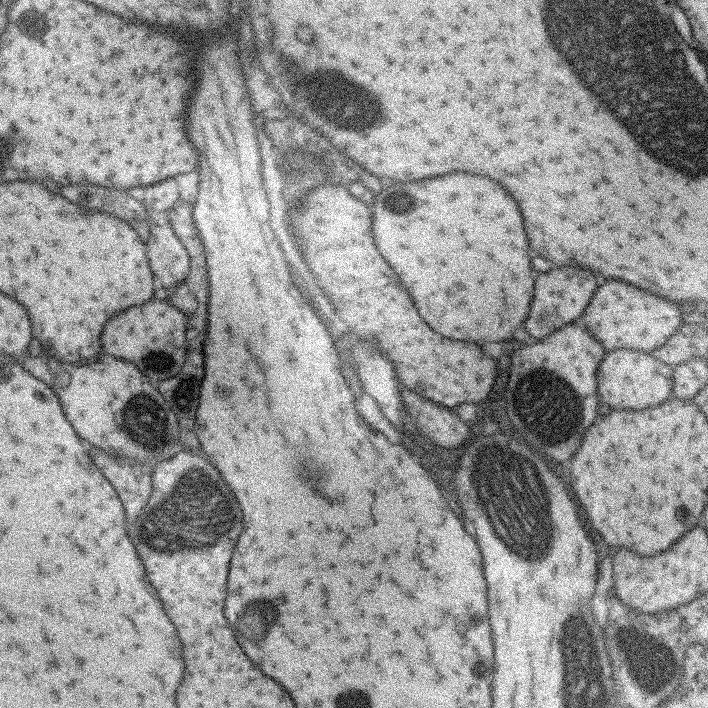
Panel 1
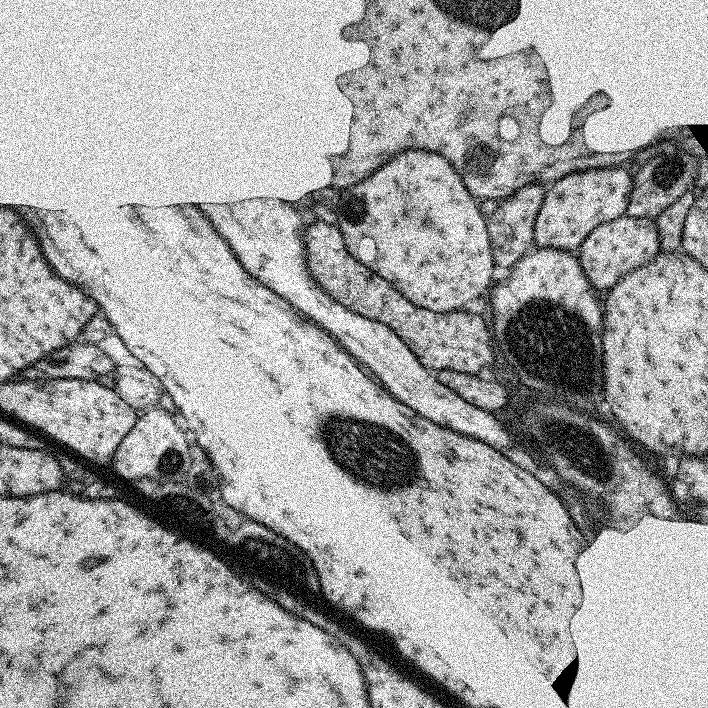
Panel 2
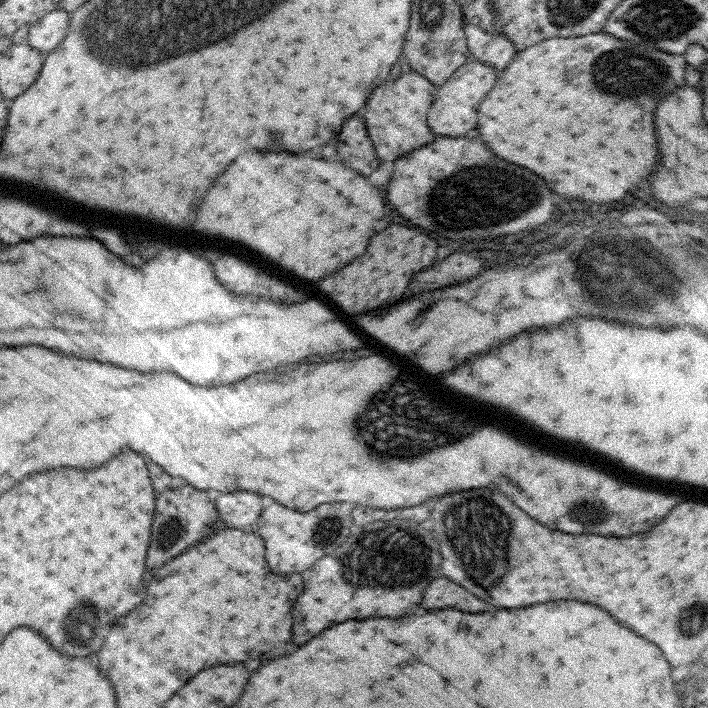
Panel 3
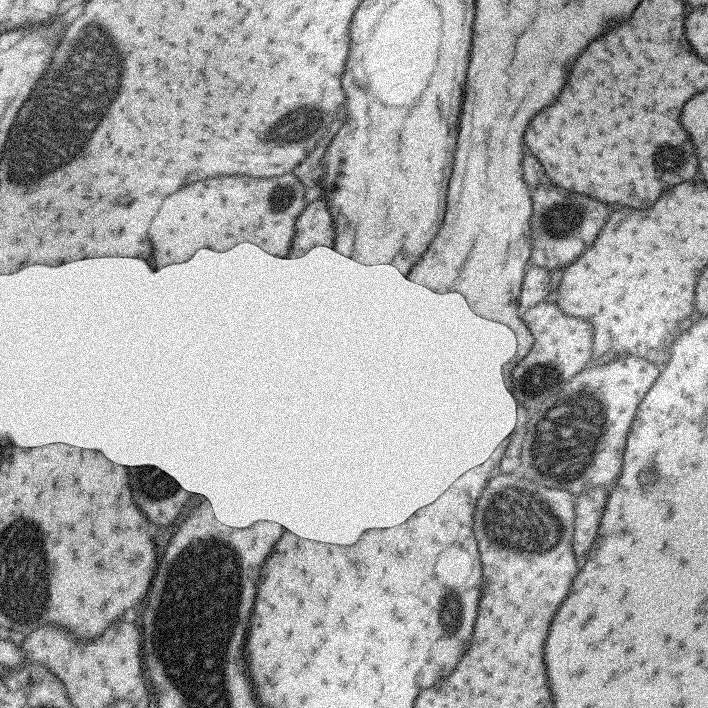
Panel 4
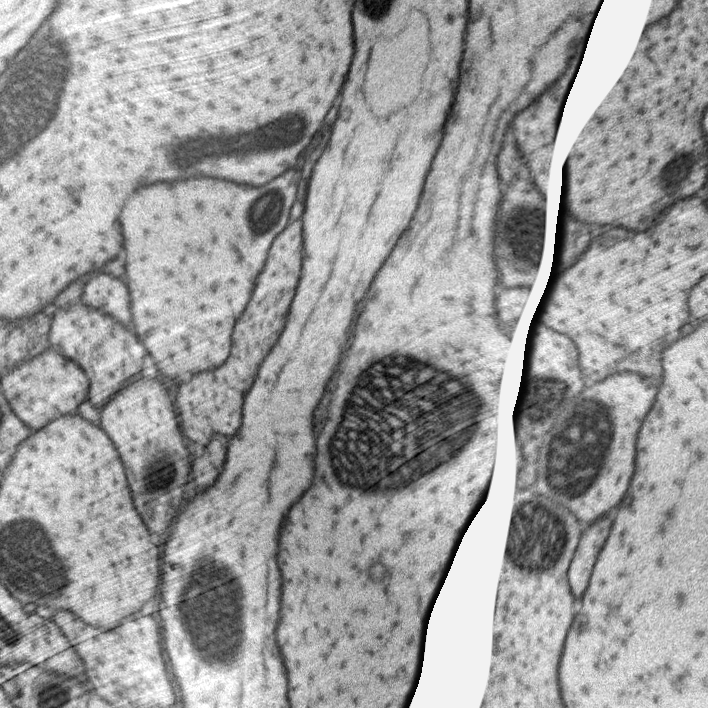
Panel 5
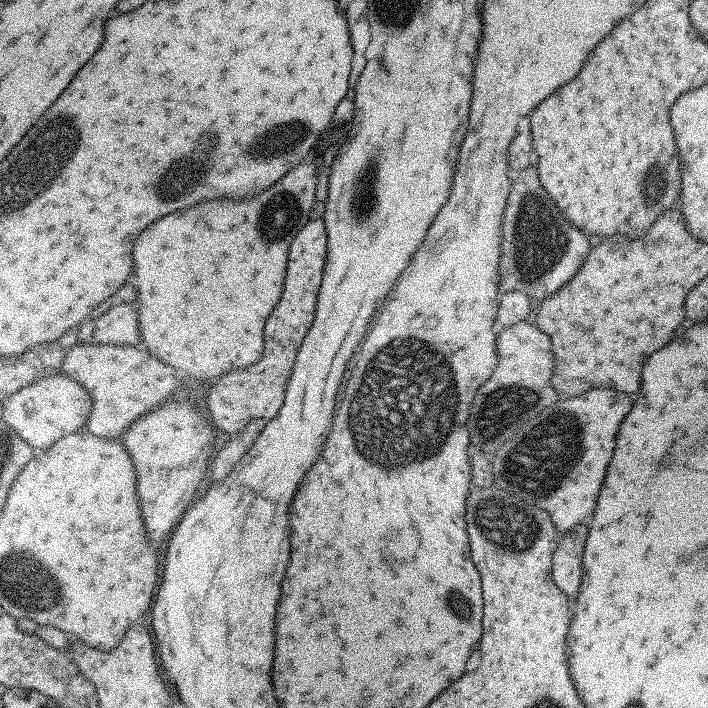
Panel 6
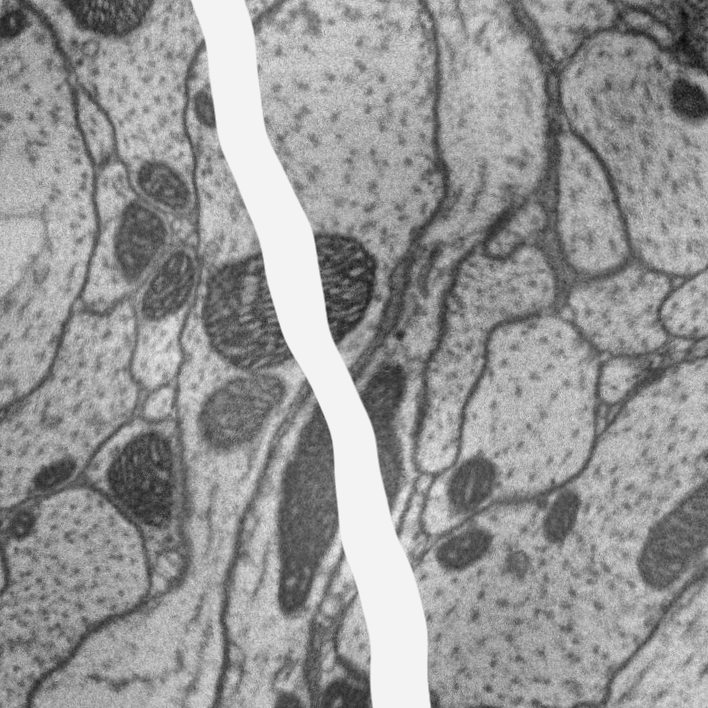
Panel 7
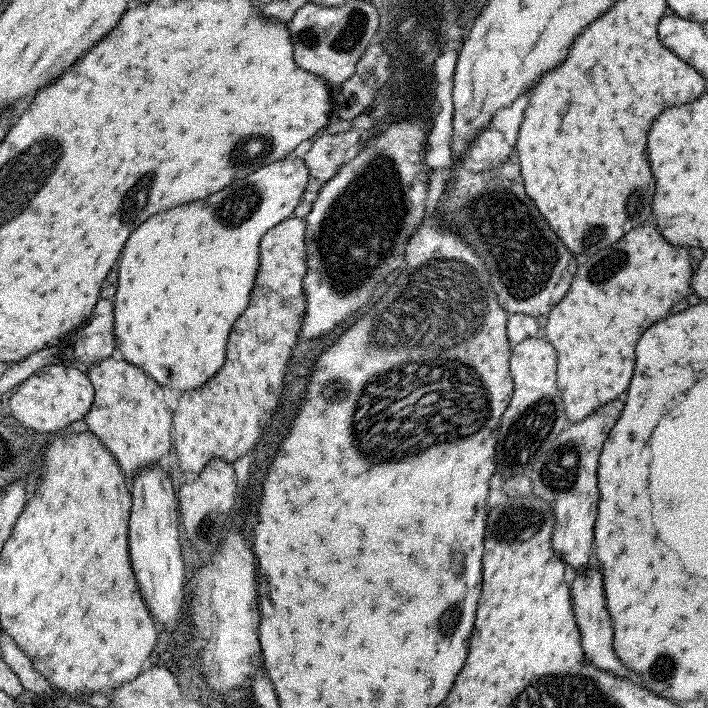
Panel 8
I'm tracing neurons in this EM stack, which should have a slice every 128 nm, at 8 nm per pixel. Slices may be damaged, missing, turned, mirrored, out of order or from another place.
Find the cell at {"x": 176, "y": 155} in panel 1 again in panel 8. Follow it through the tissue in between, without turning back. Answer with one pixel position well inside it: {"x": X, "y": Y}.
{"x": 580, "y": 152}

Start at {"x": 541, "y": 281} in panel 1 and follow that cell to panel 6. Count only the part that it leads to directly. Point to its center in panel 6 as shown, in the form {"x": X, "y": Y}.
{"x": 119, "y": 325}

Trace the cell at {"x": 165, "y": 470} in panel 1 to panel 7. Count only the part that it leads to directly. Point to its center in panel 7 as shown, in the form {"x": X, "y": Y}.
{"x": 132, "y": 11}

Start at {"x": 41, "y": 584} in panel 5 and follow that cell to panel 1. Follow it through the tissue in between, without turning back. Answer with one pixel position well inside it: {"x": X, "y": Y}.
{"x": 643, "y": 477}

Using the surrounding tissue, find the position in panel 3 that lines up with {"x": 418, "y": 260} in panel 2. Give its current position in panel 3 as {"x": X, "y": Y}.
{"x": 290, "y": 253}

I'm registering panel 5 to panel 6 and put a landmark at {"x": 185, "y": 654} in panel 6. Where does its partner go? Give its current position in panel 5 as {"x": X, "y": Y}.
{"x": 206, "y": 660}

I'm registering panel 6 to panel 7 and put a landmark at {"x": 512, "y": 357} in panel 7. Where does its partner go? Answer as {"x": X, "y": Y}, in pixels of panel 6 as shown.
{"x": 237, "y": 341}

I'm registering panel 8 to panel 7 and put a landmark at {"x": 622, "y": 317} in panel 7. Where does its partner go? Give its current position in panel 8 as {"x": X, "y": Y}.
{"x": 124, "y": 384}

